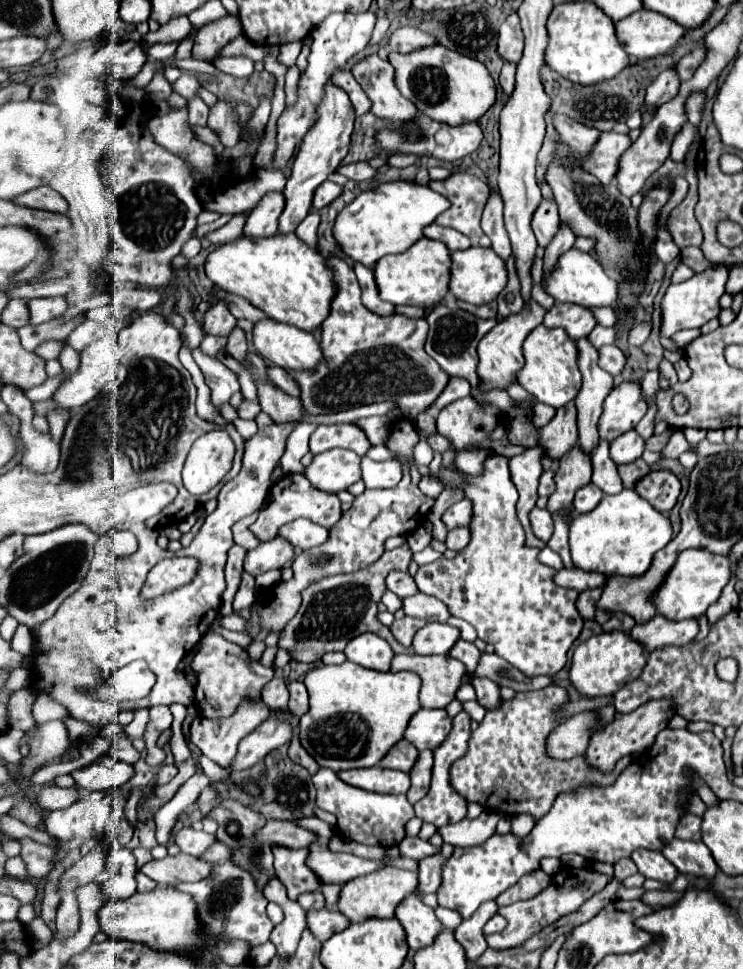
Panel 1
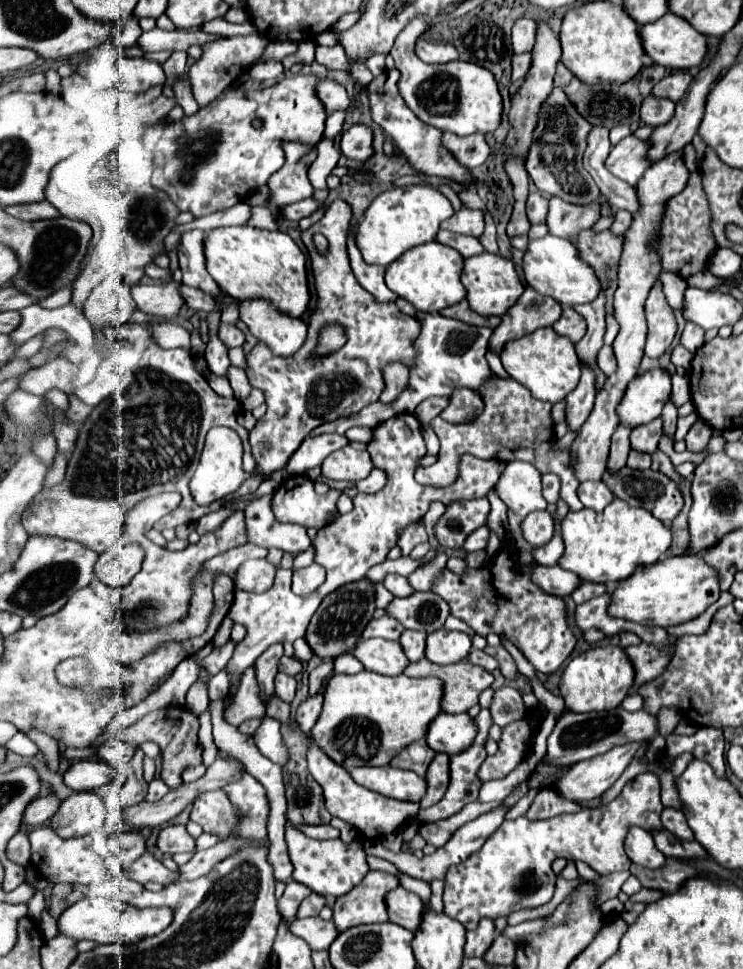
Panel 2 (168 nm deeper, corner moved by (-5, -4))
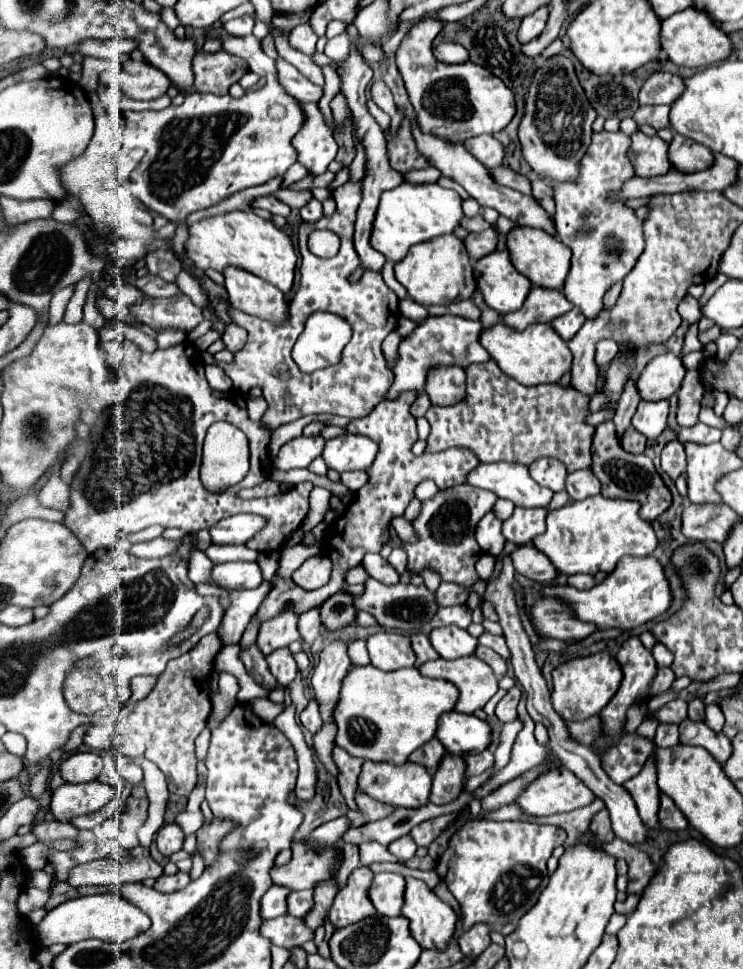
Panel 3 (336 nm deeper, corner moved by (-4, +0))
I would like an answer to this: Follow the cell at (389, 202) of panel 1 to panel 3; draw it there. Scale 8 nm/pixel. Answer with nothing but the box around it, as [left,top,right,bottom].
[370,183,464,263]

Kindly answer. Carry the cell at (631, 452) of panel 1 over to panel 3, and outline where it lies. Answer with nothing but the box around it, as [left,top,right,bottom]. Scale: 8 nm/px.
[632,399,670,439]

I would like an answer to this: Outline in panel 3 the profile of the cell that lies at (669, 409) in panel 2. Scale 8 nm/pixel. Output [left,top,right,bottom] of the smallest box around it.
[662,441,686,481]

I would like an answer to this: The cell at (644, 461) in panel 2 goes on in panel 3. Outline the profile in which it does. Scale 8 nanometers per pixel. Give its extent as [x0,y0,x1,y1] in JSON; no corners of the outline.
[622,425,646,453]

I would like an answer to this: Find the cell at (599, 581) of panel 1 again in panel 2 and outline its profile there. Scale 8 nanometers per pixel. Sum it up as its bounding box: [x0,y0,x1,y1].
[533,565,581,597]

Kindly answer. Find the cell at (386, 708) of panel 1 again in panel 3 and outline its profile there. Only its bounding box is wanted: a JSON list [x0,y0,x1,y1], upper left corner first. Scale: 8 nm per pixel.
[334,665,460,765]

